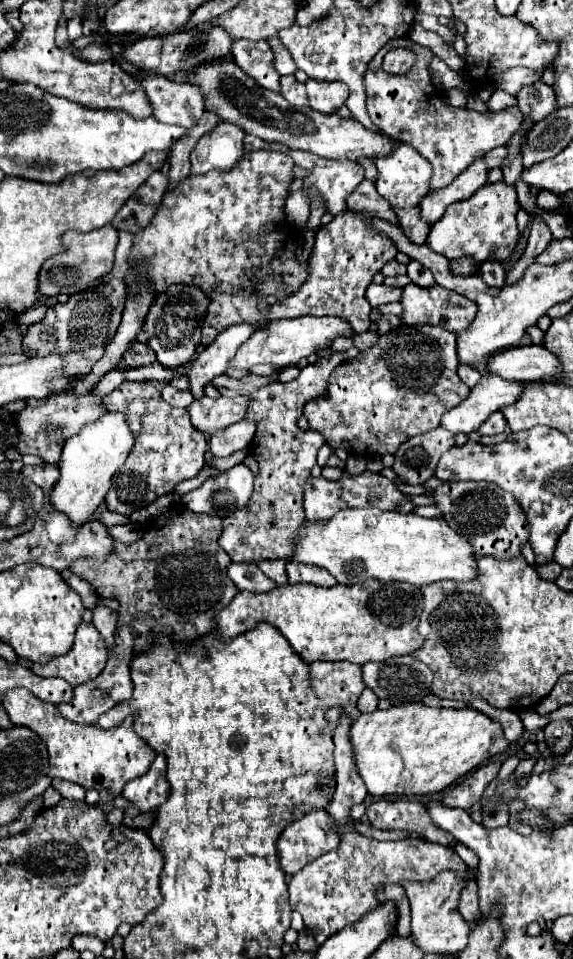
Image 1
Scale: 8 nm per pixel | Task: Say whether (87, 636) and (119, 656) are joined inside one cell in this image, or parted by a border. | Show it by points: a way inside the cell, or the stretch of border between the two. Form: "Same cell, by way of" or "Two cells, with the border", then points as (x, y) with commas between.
Two cells, with the border (76, 688), (79, 685), (85, 684), (86, 682), (94, 681), (102, 673), (102, 670), (104, 670), (105, 668), (107, 659), (109, 658), (108, 648)

